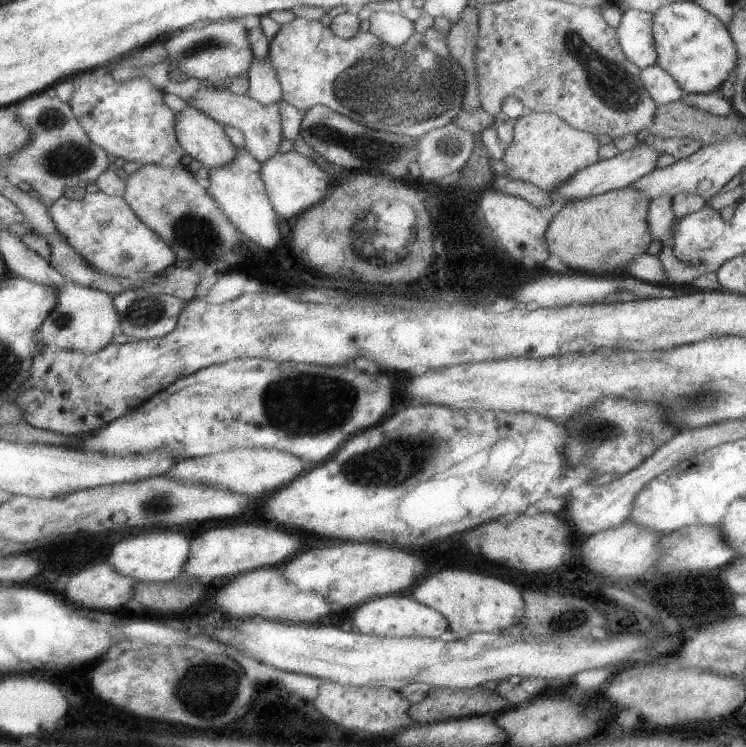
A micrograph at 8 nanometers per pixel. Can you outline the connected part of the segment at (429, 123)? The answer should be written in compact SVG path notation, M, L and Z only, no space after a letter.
M294 17L291 22L282 24L281 30L269 40L267 55L279 80L281 99L296 109L304 112L313 105L323 105L371 130L419 139L426 132L453 121L461 111L465 84L463 70L451 58L445 41L445 36L433 27L427 28L423 34L414 32L396 47L382 43L368 31L357 31L351 38L343 40L320 20Z

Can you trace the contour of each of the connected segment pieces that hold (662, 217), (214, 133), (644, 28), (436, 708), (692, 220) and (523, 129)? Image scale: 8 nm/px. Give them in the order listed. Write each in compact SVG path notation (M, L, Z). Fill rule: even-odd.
M658 196L650 200L645 222L651 240L664 244L673 228L673 219L675 216L671 208L670 196Z
M186 106L183 112L174 116L179 146L201 166L207 169L219 168L235 158L237 147L231 144L223 125L213 122L209 116L191 106Z
M627 9L621 13L616 34L625 58L640 69L656 64L656 50L651 34L652 14L637 9Z
M481 685L470 689L452 689L447 687L430 687L425 700L417 704L410 704L407 710L409 718L415 723L429 724L443 722L444 720L465 718L468 716L479 716L485 712L501 712L507 708L505 698L499 696L494 690L485 690Z
M706 206L682 216L673 228L672 251L675 258L689 266L697 265L695 256L700 249L715 244L723 226L719 211Z
M530 111L514 121L512 141L504 147L501 160L505 165L503 175L511 180L533 184L549 195L575 172L595 164L598 148L597 137L592 134L569 126L553 113Z

